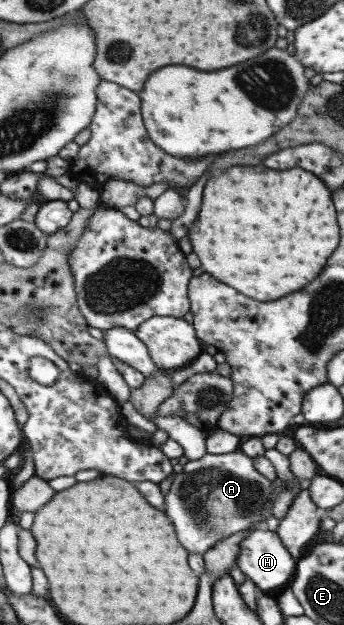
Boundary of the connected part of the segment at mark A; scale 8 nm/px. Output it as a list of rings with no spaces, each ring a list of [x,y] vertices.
[[[239,449],[220,455],[206,453],[198,459],[188,460],[183,465],[182,472],[174,474],[171,483],[168,493],[163,497],[162,511],[166,511],[166,517],[174,525],[176,537],[186,547],[186,551],[200,555],[213,548],[215,541],[232,536],[232,533],[243,532],[250,525],[264,523],[265,519],[260,515],[261,508],[273,493],[271,481],[258,473],[253,458],[244,455]]]

